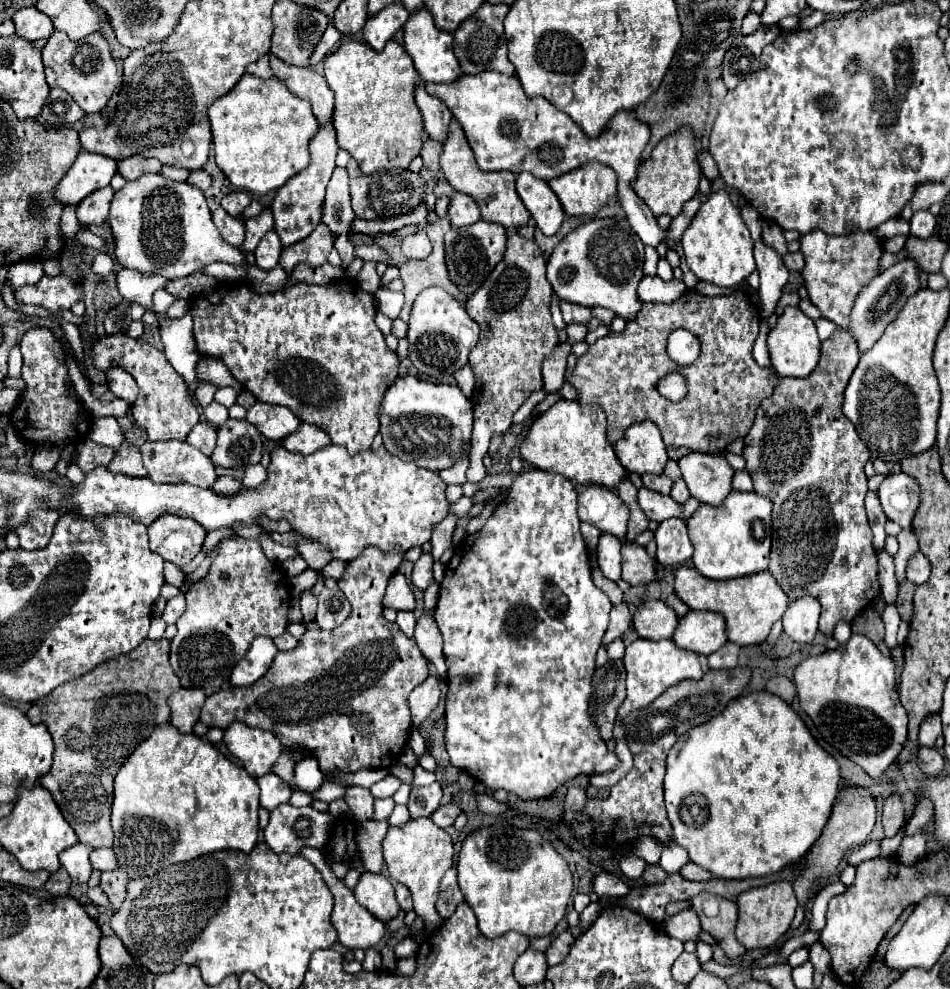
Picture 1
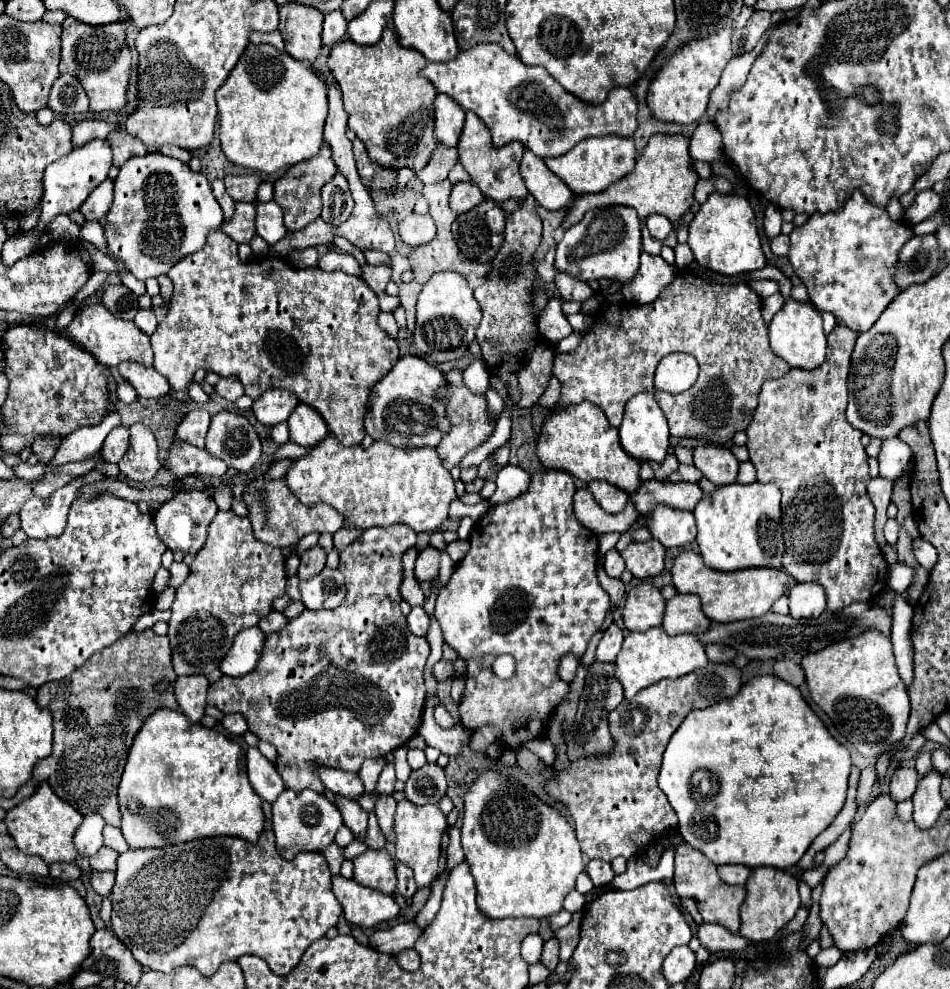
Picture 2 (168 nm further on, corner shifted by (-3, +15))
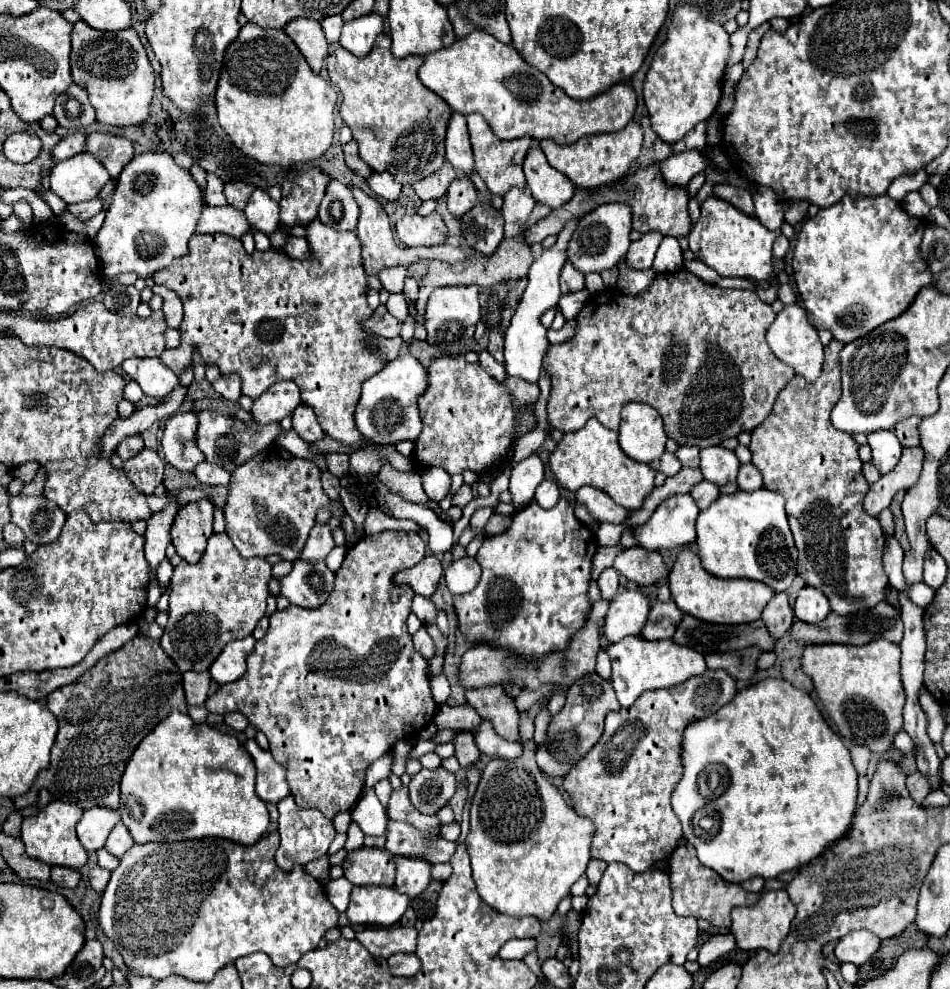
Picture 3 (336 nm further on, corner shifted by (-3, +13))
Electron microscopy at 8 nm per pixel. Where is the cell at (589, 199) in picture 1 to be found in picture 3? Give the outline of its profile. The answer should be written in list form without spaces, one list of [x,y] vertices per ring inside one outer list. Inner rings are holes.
[[[630,121],[624,129],[614,131],[614,133],[598,133],[598,135],[588,135],[578,139],[576,143],[570,145],[560,145],[554,139],[542,139],[540,147],[548,157],[548,163],[564,173],[576,187],[582,189],[596,189],[600,185],[614,183],[628,175],[630,165],[636,161],[640,147],[642,147],[642,127],[636,121]]]

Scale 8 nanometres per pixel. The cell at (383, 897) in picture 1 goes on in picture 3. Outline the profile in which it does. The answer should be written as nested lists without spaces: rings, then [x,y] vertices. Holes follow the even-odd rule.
[[[360,847],[350,851],[342,861],[344,877],[352,885],[384,885],[394,887],[394,857],[386,849]]]

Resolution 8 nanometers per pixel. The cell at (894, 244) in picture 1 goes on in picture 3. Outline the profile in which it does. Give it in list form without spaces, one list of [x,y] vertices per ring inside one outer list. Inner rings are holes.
[[[918,169],[918,171],[910,171],[910,173],[902,173],[900,177],[896,177],[890,187],[888,187],[888,195],[892,199],[898,199],[902,201],[906,193],[910,191],[918,191],[924,181],[928,181],[928,175],[926,175],[926,169]]]

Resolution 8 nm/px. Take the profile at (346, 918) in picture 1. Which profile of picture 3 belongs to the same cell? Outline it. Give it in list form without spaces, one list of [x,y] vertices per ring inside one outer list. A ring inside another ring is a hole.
[[[366,885],[354,887],[348,905],[348,919],[356,925],[390,927],[402,919],[410,905],[410,897],[398,893],[394,887]]]

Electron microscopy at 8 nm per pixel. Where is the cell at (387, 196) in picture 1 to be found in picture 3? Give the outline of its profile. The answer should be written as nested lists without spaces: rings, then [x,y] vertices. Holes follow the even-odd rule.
[[[352,139],[346,145],[342,145],[342,149],[344,149],[344,161],[346,161],[348,169],[356,171],[360,177],[366,179],[372,173],[372,169],[358,157],[358,143]]]

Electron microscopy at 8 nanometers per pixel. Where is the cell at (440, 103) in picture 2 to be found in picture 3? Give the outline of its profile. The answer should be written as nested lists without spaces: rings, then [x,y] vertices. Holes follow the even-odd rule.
[[[452,113],[452,119],[450,119],[450,125],[448,125],[446,159],[452,163],[452,167],[458,173],[462,173],[466,177],[476,173],[472,145],[470,145],[468,129],[466,129],[466,117],[460,115],[460,113]]]

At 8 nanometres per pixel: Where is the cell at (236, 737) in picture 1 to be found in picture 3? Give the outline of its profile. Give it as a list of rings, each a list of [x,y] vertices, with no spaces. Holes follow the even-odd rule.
[[[228,713],[228,715],[224,717],[224,721],[226,721],[228,727],[232,727],[232,729],[236,729],[236,731],[244,731],[244,729],[248,727],[248,719],[246,719],[242,713]]]

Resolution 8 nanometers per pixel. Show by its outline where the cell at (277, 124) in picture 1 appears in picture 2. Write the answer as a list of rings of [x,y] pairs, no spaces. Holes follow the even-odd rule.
[[[248,45],[244,57],[236,63],[232,77],[216,91],[218,119],[220,119],[220,145],[228,161],[238,167],[258,169],[262,173],[278,173],[288,167],[314,157],[322,145],[322,127],[328,113],[326,85],[310,69],[310,65],[292,59],[286,51],[278,51],[272,45]]]

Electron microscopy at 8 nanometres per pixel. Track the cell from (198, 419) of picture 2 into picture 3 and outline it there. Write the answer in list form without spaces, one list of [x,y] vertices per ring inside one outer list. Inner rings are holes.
[[[192,411],[176,413],[164,425],[162,451],[170,465],[188,473],[192,473],[198,463],[206,461],[204,453],[192,443],[192,435],[196,435],[196,415]]]

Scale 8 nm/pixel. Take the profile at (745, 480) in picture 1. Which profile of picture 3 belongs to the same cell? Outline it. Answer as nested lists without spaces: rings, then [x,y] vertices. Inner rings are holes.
[[[752,463],[742,465],[740,473],[738,473],[738,487],[742,491],[756,491],[762,489],[762,475],[760,471],[756,471],[756,467]]]

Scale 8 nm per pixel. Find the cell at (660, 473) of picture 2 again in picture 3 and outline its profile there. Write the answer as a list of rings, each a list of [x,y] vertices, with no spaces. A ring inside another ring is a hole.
[[[664,453],[660,459],[652,461],[650,465],[652,465],[656,471],[660,471],[660,473],[664,473],[664,475],[668,475],[668,477],[676,475],[676,473],[682,469],[682,463],[676,459],[674,453]]]

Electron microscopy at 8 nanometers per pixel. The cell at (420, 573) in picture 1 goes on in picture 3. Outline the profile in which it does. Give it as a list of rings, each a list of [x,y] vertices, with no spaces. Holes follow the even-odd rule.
[[[426,555],[418,565],[398,571],[394,575],[394,581],[400,583],[400,585],[412,587],[412,591],[416,595],[430,597],[436,591],[440,577],[442,577],[442,563],[440,563],[440,559],[436,555]]]

